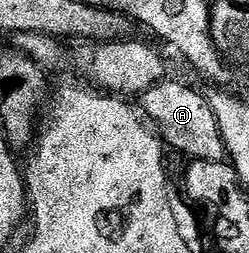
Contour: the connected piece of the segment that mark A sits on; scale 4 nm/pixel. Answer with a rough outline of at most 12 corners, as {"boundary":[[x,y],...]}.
{"boundary":[[167,79],[142,112],[171,149],[226,158],[208,98]]}

